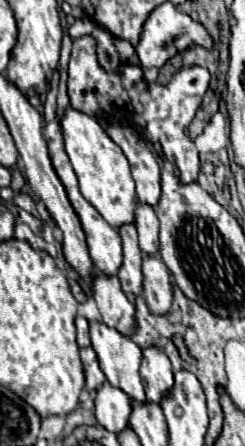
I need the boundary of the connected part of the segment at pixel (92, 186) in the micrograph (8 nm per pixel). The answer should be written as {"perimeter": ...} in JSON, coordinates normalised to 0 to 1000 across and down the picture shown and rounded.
{"perimeter":[[[273,242],[257,269],[257,309],[265,309],[265,341],[298,368],[298,381],[322,399],[331,435],[355,453],[371,453],[396,475],[461,507],[486,511],[518,498],[551,498],[551,408],[535,399],[535,381],[518,372],[510,345],[469,327],[469,318],[429,300],[404,274],[339,251]]]}

